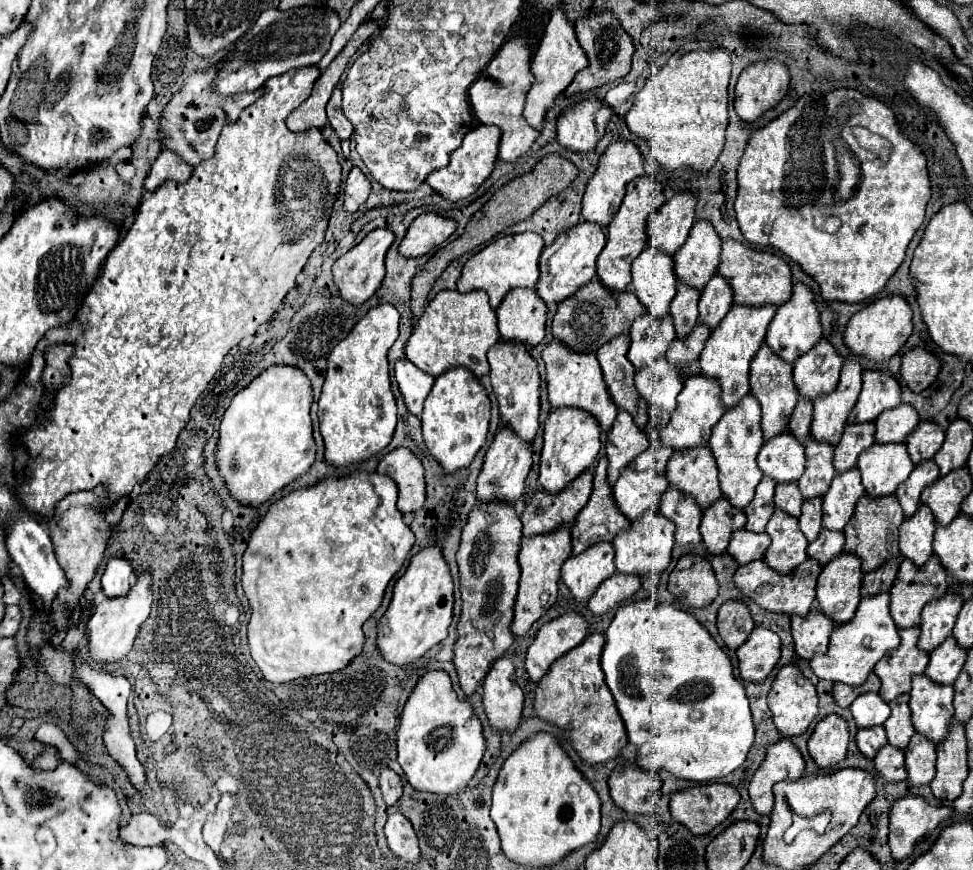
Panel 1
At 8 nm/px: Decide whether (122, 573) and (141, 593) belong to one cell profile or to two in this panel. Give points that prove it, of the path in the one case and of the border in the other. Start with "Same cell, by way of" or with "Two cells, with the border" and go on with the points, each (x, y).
Two cells, with the border (107, 598), (127, 596), (129, 594), (129, 591), (131, 591), (131, 589), (133, 588), (133, 585), (135, 584), (137, 577)

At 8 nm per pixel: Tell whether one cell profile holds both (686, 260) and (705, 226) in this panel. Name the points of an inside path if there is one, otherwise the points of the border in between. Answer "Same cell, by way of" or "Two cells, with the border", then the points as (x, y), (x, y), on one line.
Same cell, by way of (686, 255)

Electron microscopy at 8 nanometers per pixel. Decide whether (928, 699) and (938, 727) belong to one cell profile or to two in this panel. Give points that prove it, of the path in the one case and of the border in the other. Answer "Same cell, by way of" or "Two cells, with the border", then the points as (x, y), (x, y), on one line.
Same cell, by way of (925, 714)

